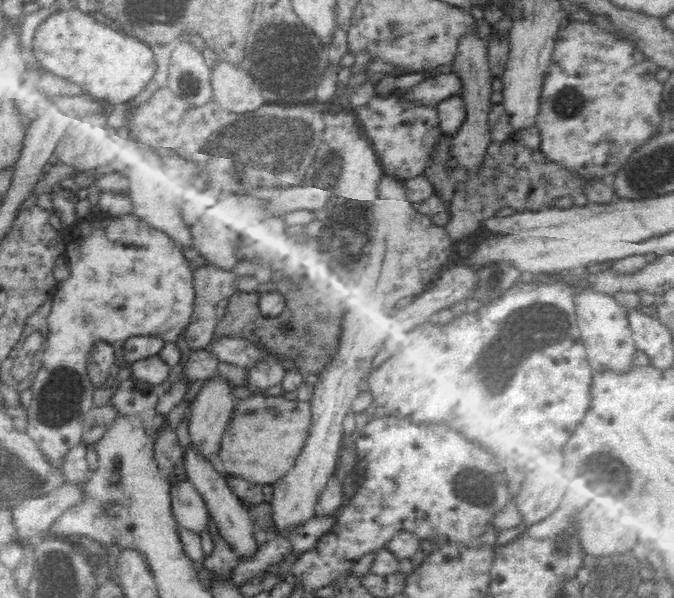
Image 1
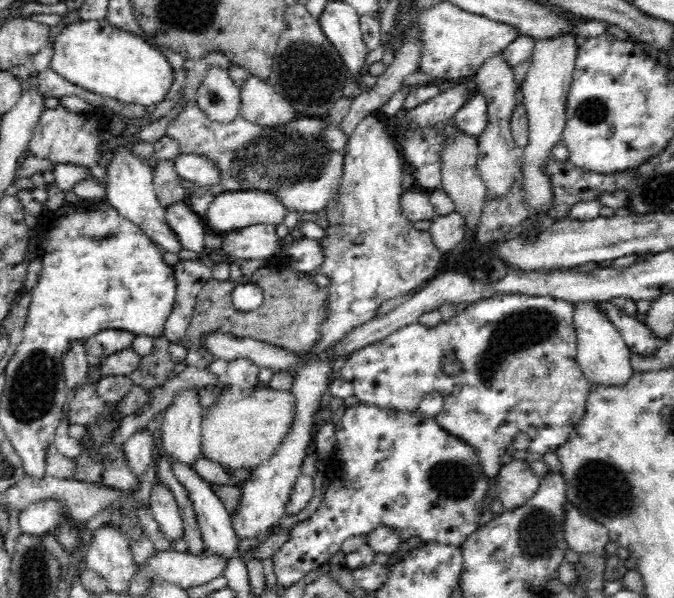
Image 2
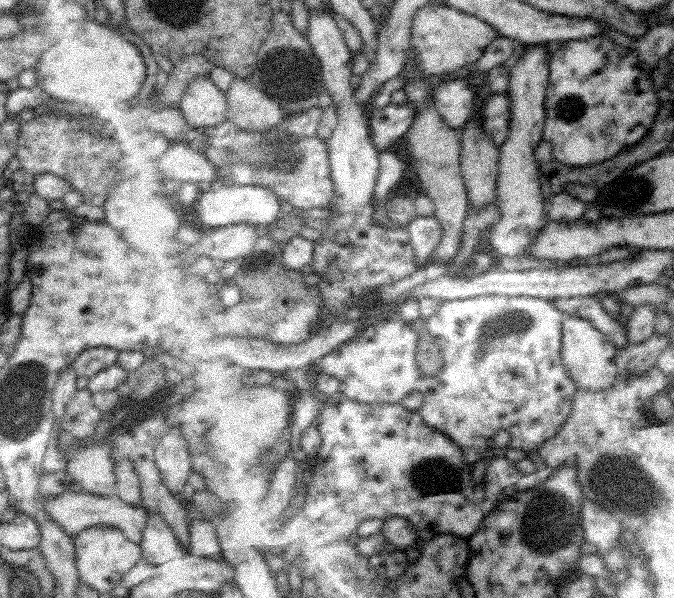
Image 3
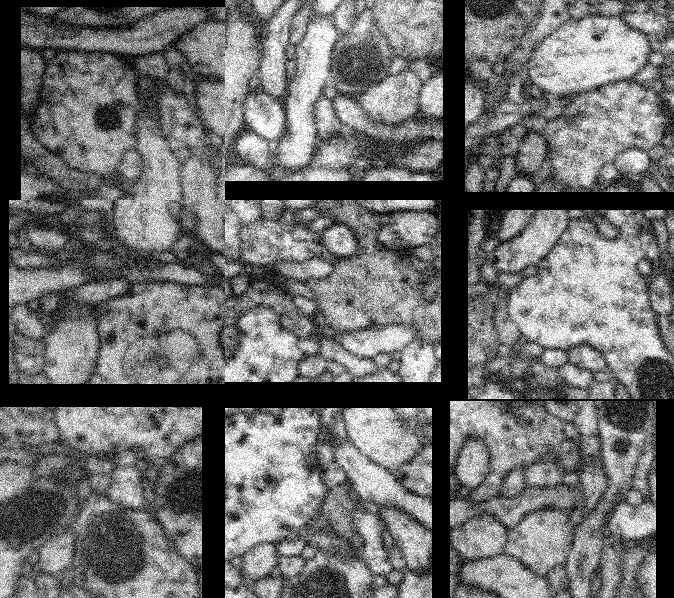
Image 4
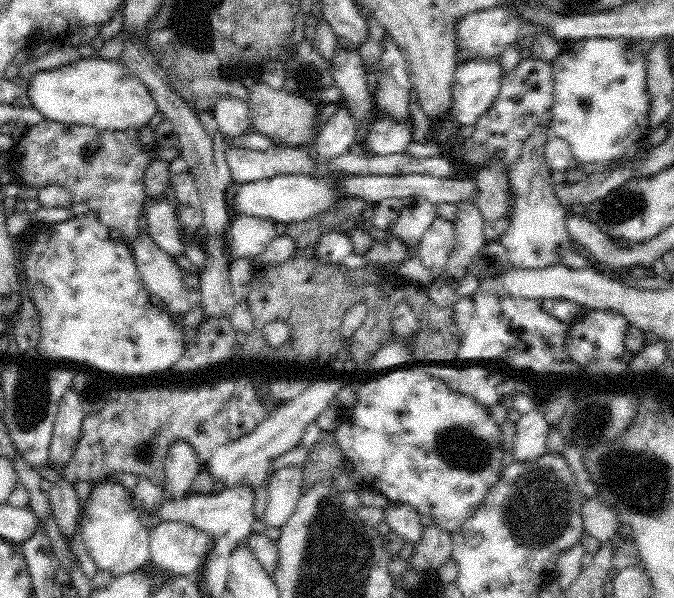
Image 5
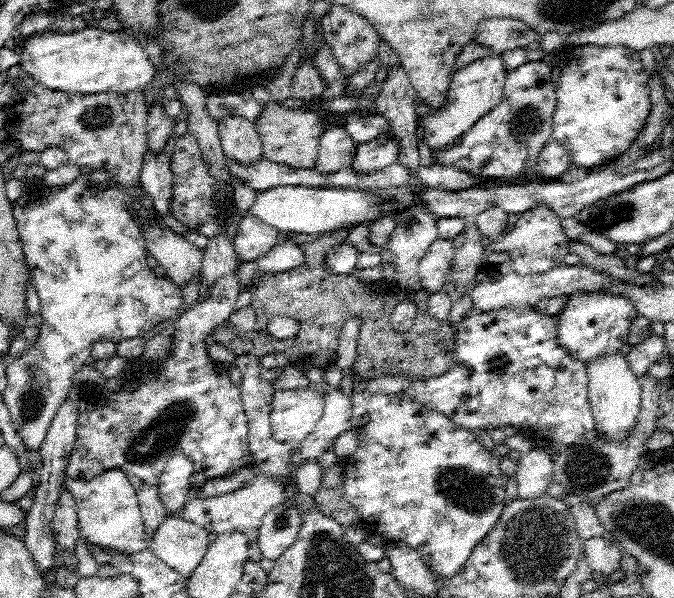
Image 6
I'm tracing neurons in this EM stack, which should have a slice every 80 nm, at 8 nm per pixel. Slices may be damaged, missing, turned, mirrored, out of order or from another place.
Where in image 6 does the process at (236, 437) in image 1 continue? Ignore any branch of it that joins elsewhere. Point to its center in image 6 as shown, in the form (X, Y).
(294, 413)

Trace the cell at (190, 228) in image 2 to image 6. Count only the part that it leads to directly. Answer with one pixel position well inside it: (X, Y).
(156, 175)

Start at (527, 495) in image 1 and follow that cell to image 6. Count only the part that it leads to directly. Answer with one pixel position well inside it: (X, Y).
(535, 471)

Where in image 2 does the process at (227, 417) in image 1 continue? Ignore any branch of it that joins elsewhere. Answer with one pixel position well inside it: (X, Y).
(182, 426)

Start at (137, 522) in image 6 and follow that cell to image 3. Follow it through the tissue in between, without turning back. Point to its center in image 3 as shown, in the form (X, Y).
(104, 555)

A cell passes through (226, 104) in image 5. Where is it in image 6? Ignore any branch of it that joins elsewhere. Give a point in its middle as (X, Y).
(240, 139)

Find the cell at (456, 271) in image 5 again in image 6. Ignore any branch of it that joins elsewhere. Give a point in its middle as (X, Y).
(469, 249)

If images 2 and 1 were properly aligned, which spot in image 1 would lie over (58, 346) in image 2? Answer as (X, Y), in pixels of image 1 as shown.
(83, 356)

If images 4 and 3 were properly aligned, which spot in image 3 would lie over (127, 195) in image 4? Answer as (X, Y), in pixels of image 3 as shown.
(548, 185)

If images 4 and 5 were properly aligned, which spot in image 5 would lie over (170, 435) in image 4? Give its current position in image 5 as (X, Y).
(482, 389)

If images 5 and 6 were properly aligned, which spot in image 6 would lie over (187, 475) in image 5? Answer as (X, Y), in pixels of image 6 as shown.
(186, 476)

